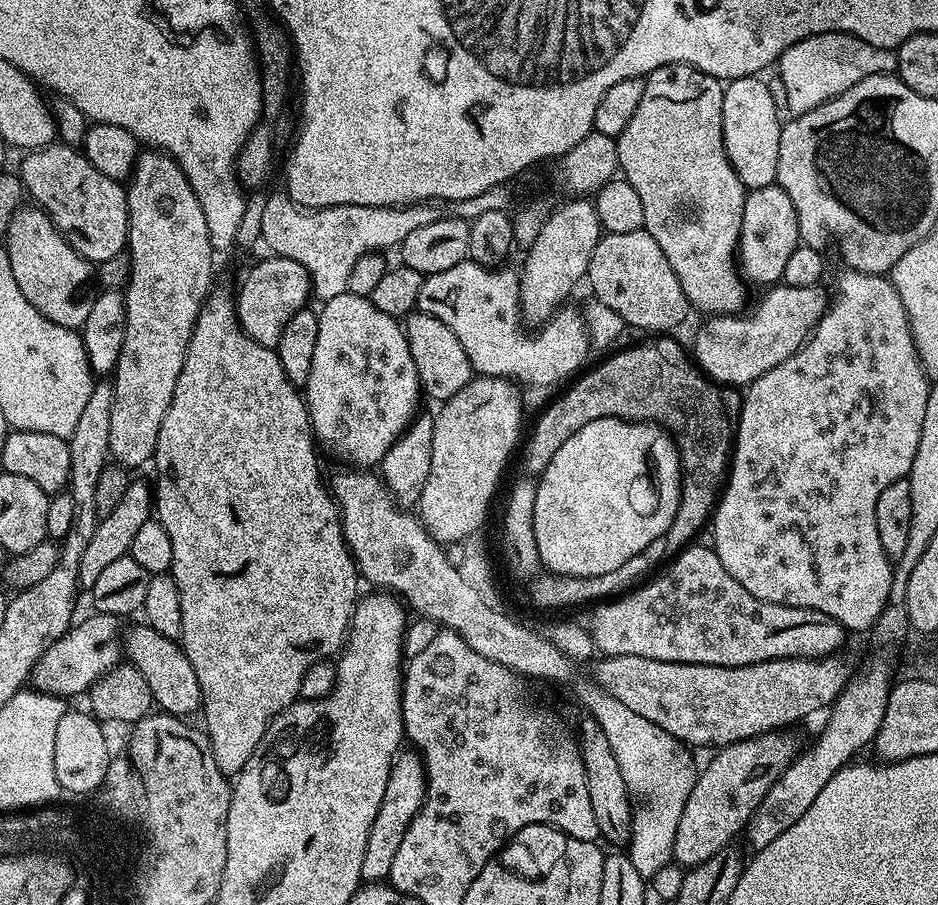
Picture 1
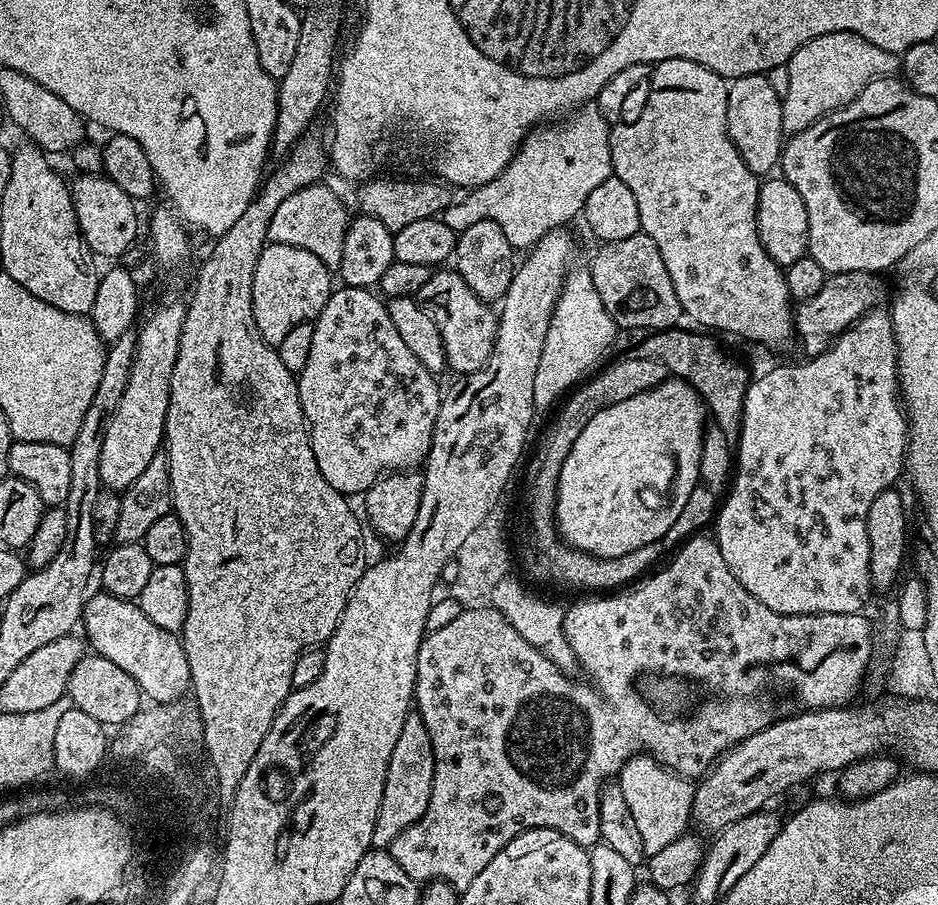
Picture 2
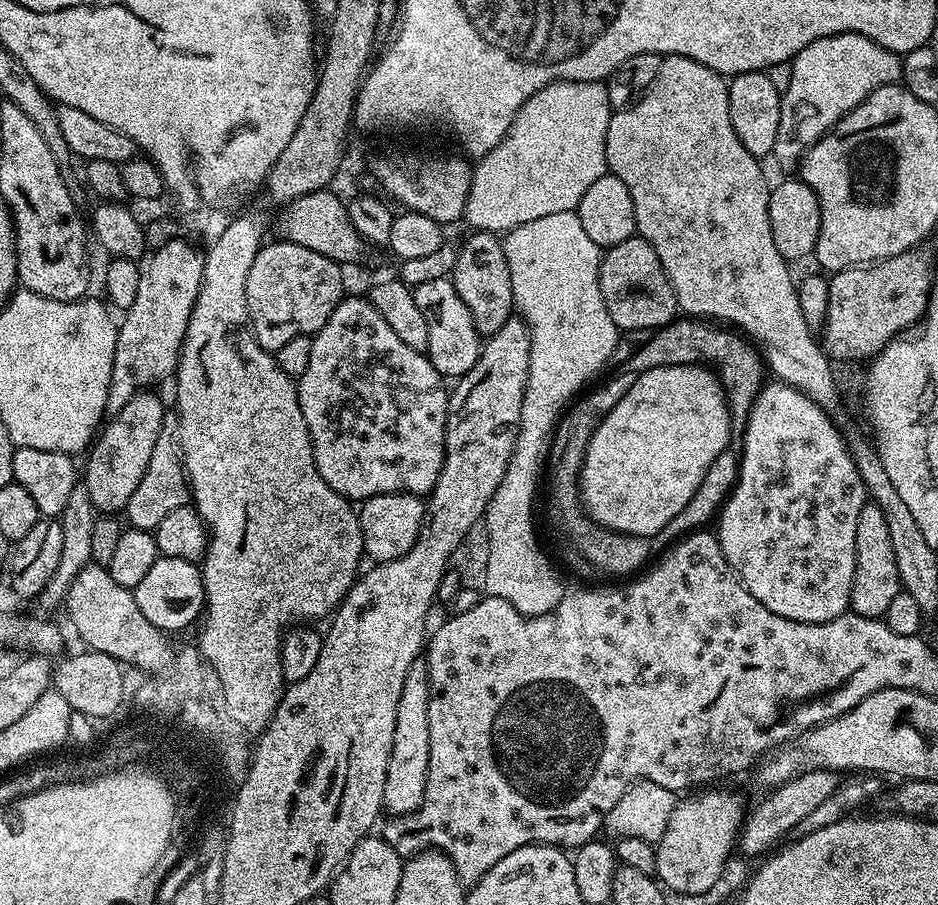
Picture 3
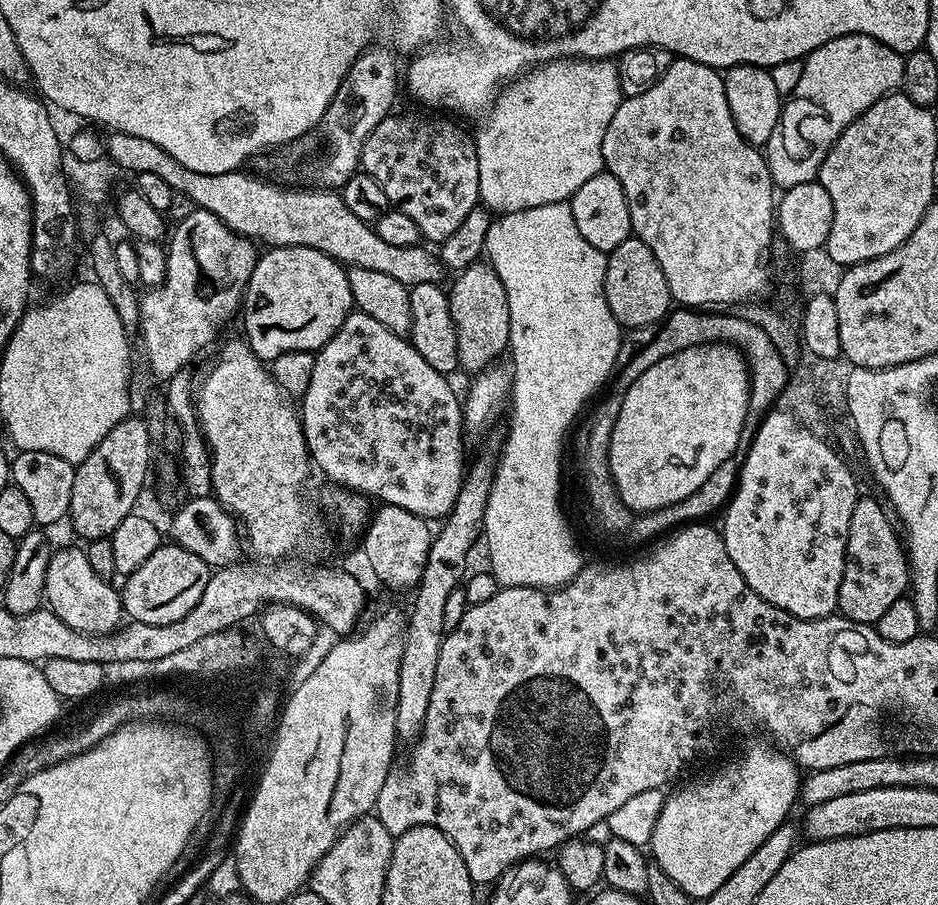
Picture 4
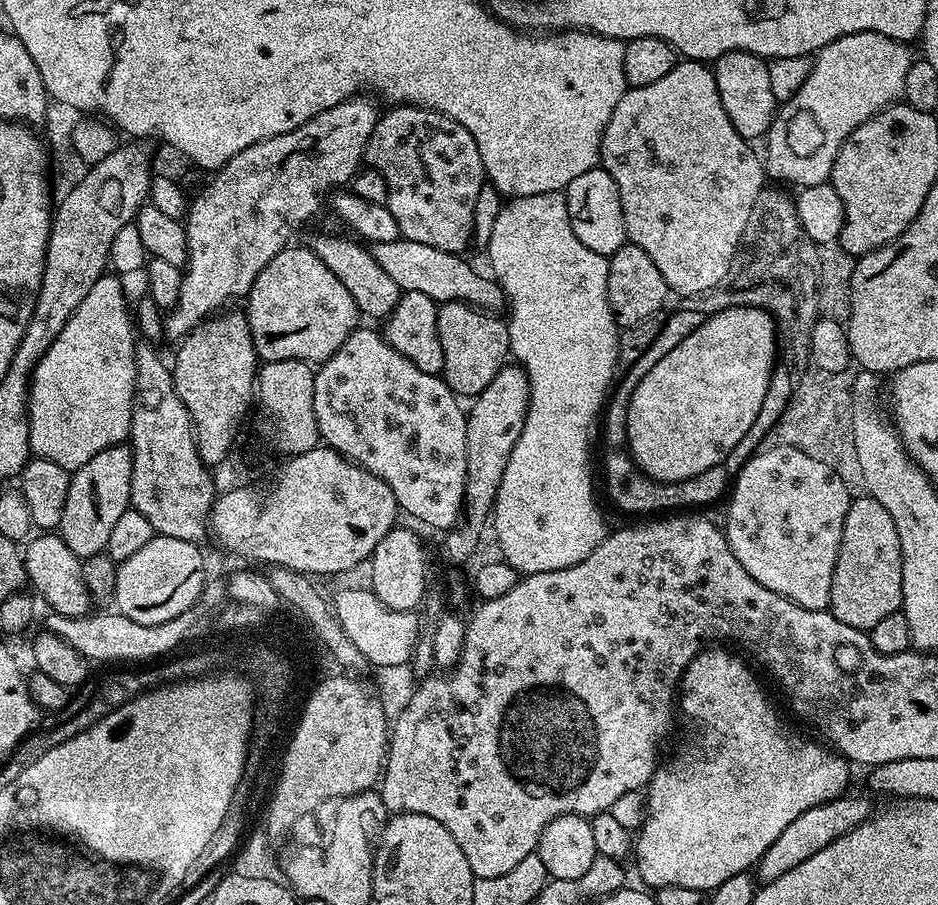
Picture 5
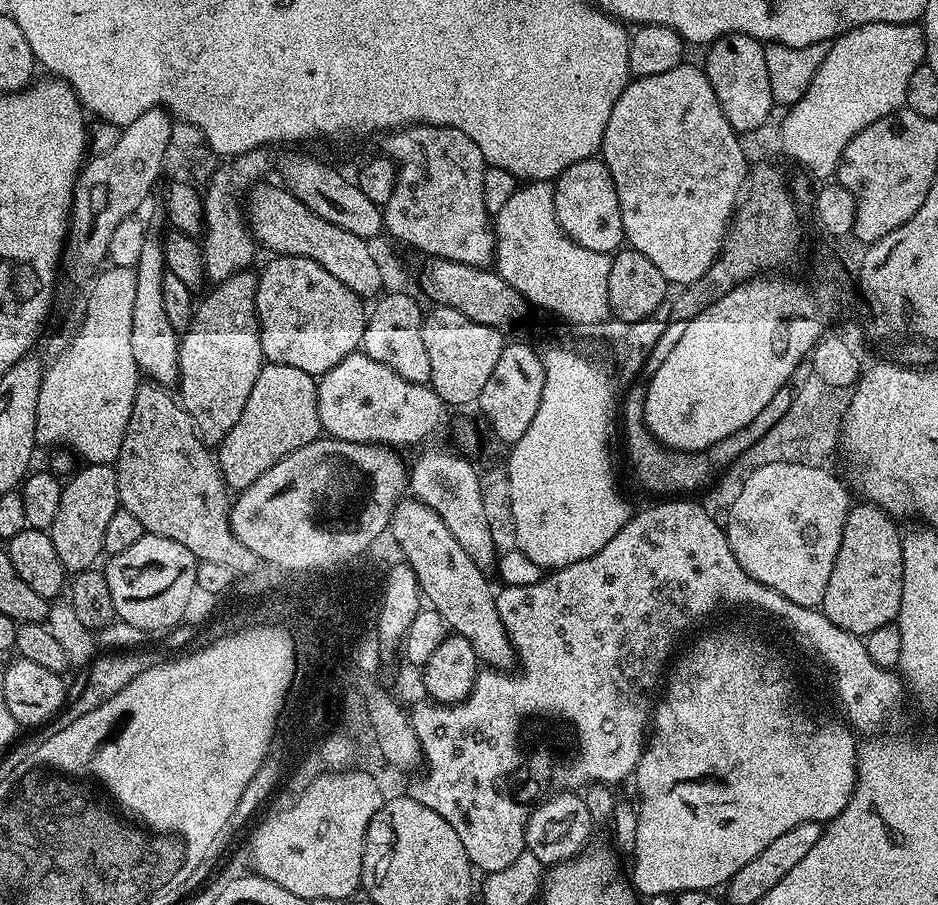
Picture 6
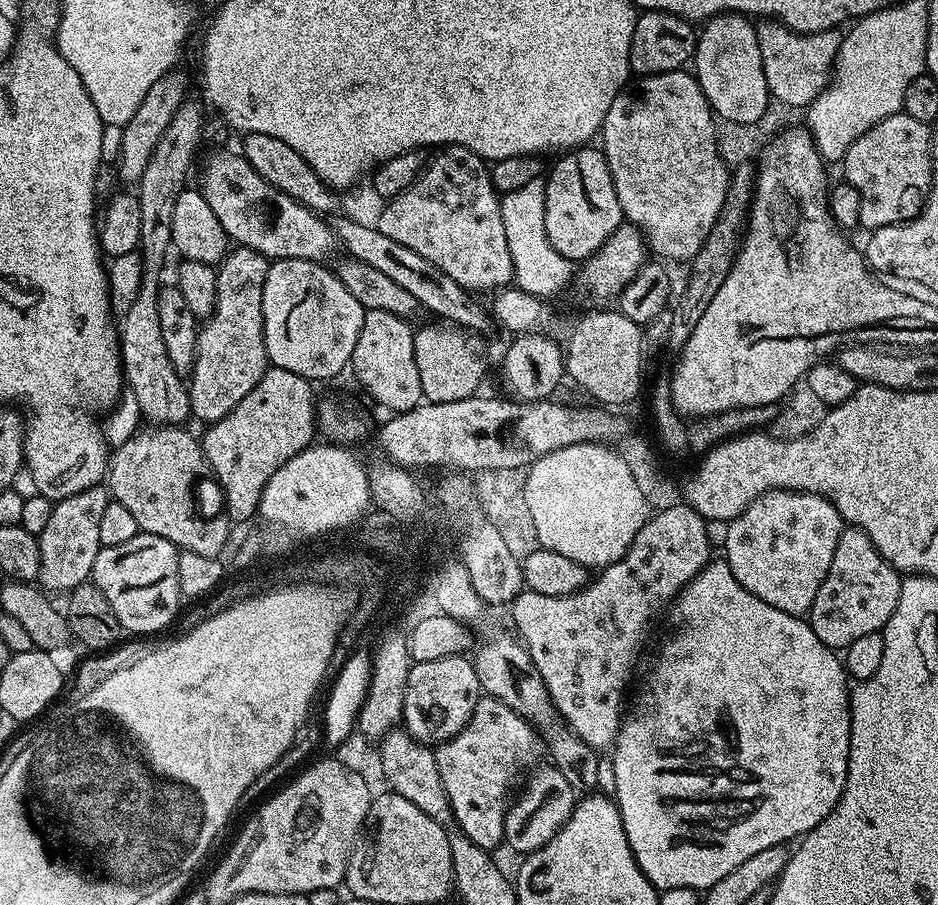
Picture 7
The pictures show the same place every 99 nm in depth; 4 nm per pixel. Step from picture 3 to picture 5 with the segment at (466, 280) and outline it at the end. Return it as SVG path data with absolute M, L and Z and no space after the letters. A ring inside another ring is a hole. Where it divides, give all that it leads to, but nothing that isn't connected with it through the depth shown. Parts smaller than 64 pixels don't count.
M461 300L441 303L436 309L438 318L438 342L442 344L444 370L442 379L457 397L475 398L480 395L494 374L504 367L510 356L508 346L508 325L499 315L473 308Z

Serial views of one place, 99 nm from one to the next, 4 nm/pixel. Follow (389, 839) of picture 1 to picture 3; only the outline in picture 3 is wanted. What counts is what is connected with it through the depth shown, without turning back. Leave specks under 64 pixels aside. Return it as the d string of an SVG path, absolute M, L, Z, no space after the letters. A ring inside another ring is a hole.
M423 659L415 660L406 672L406 682L402 684L402 698L398 698L398 718L394 718L394 742L386 766L386 786L384 787L383 811L392 816L405 816L418 810L426 794L426 774L430 770L430 682L428 666Z

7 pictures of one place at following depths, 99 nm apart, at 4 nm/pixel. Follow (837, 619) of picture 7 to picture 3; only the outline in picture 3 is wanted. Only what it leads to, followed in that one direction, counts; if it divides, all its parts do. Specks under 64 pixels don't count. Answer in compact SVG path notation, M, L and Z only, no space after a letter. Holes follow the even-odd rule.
M871 502L862 506L862 514L858 514L858 534L856 535L856 570L854 572L854 586L852 587L851 611L858 616L865 616L871 620L883 618L890 607L894 594L901 592L898 562L894 562L894 545L890 542L890 529L886 522L886 514L881 508Z

